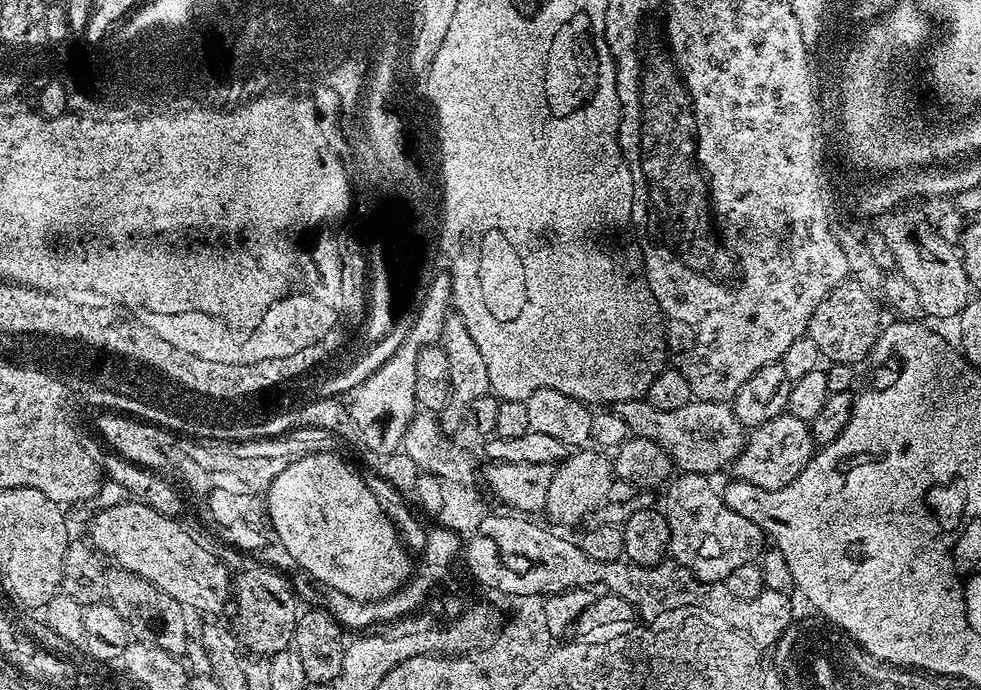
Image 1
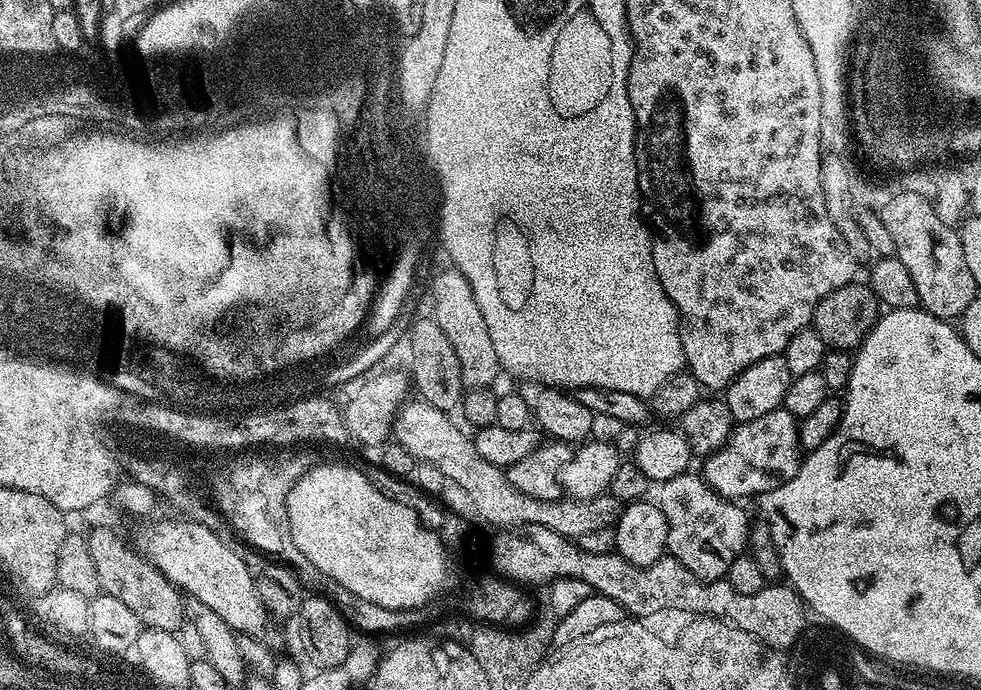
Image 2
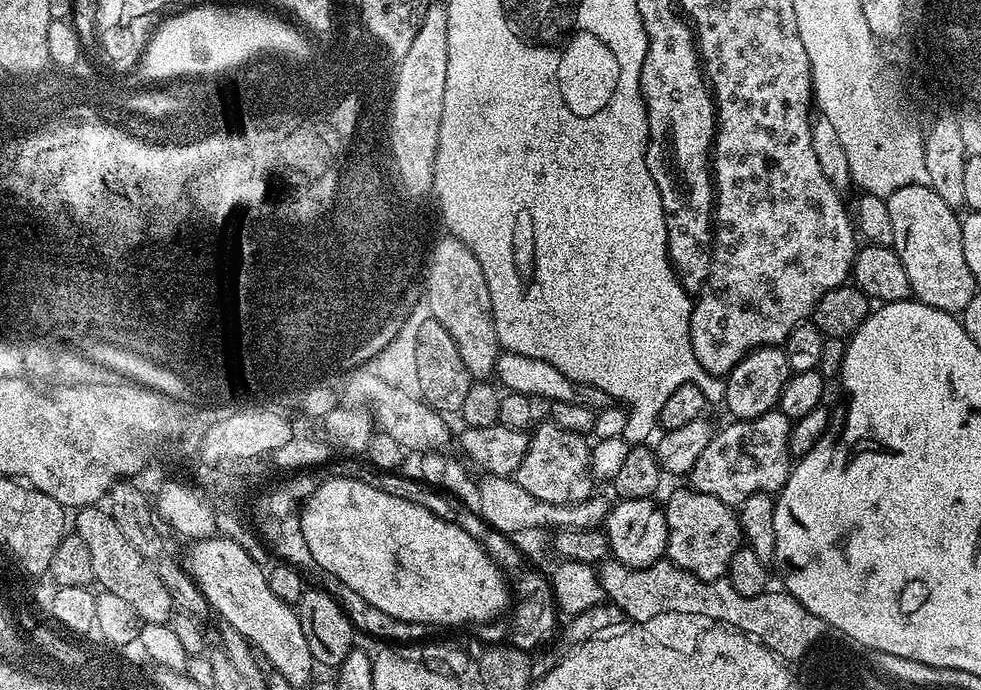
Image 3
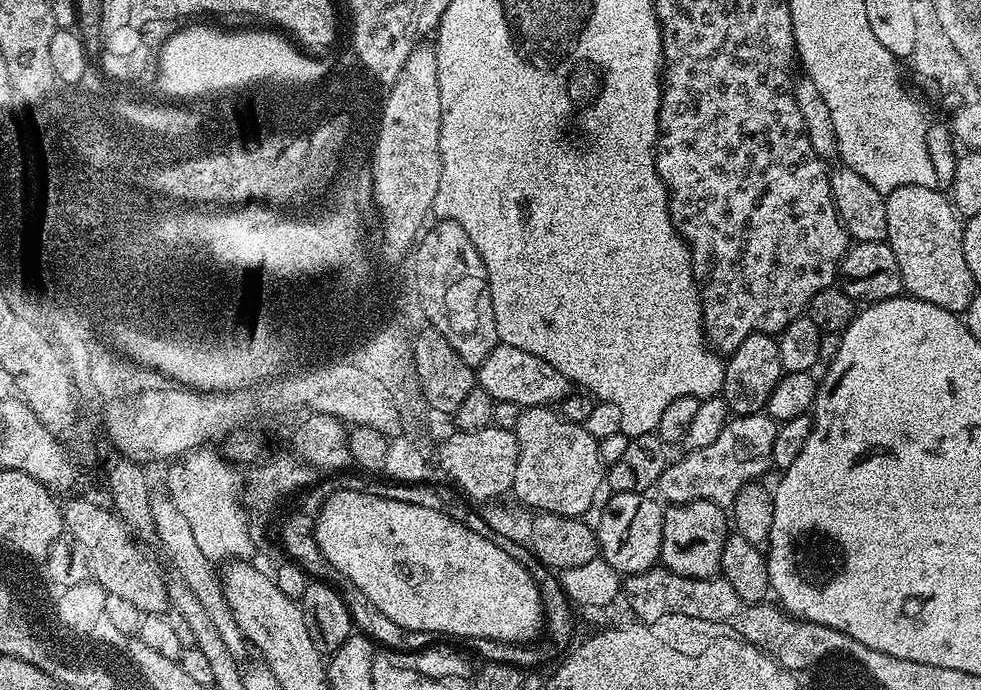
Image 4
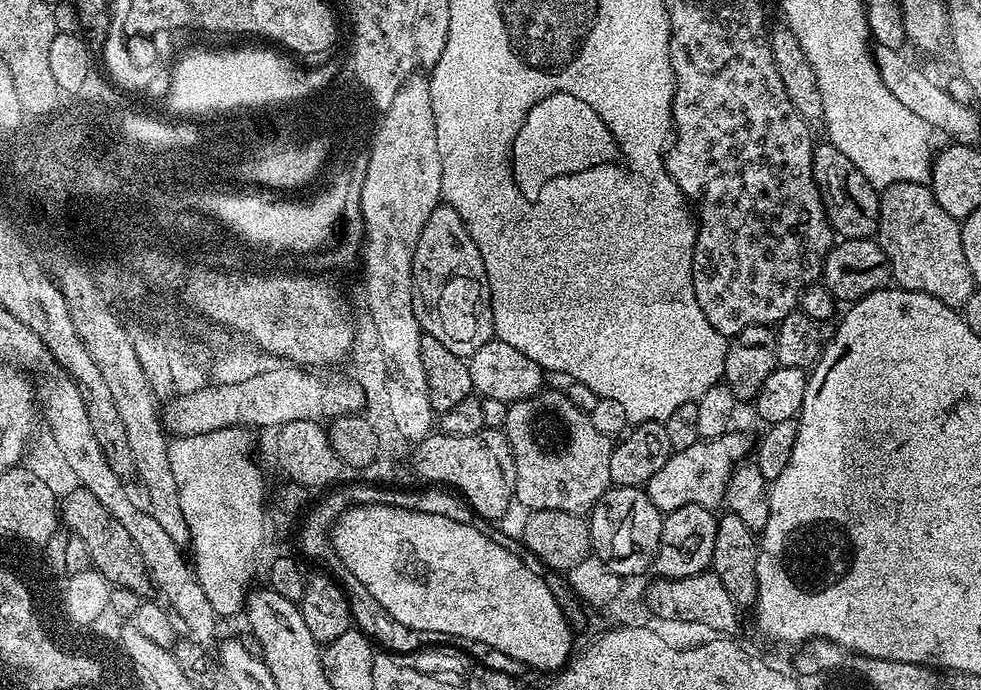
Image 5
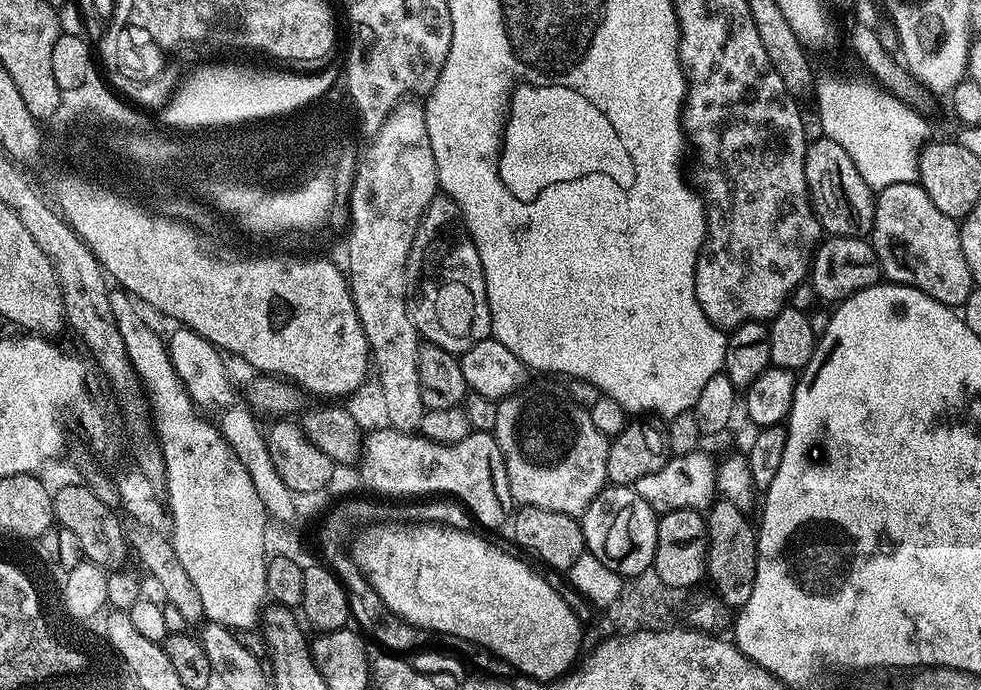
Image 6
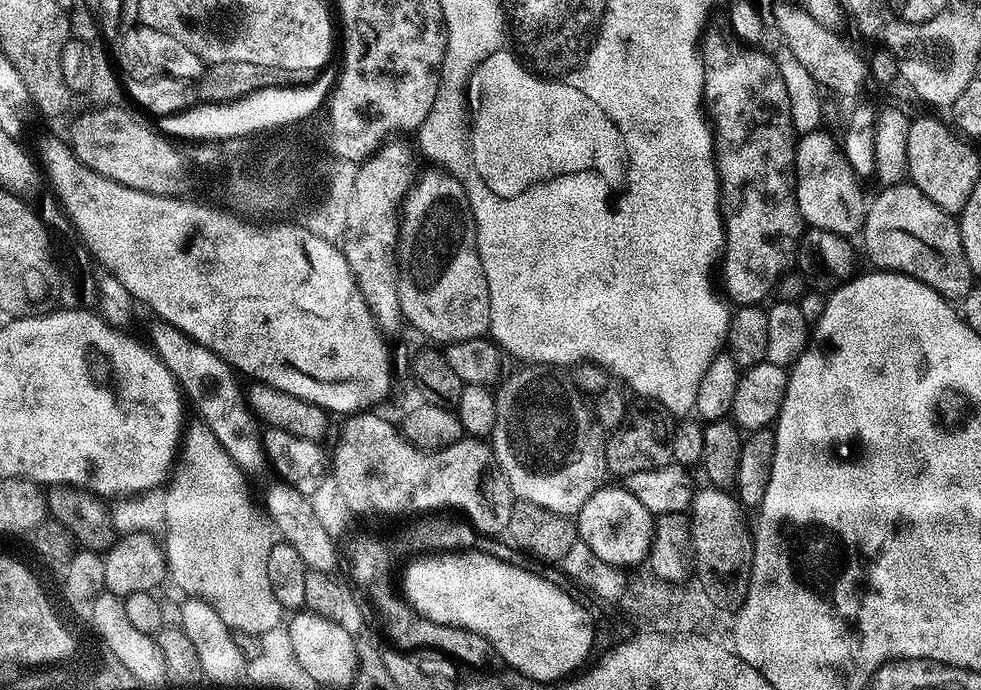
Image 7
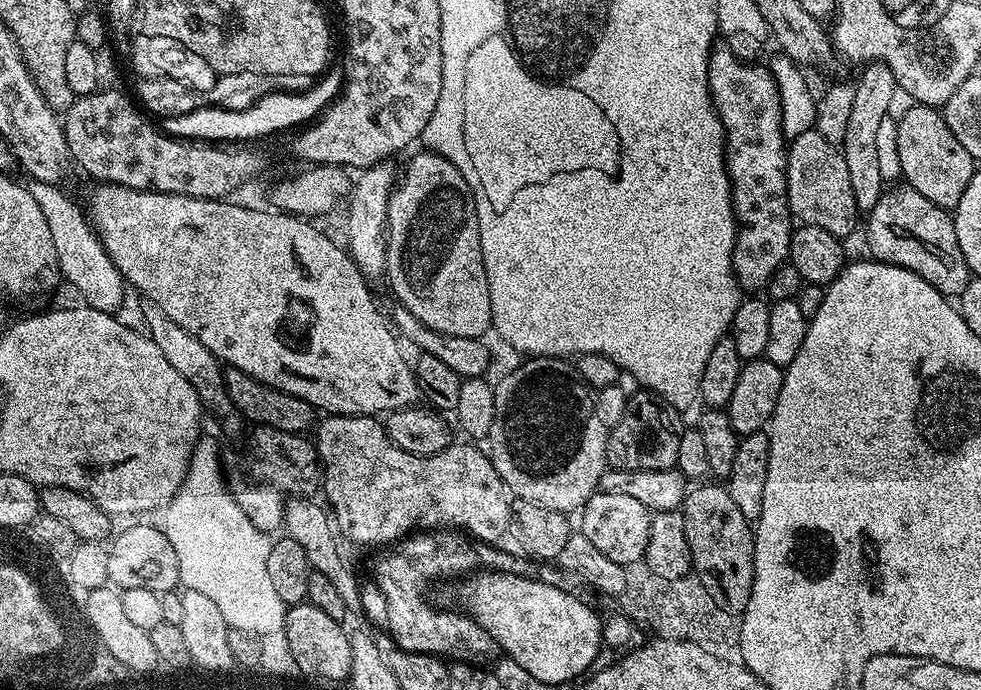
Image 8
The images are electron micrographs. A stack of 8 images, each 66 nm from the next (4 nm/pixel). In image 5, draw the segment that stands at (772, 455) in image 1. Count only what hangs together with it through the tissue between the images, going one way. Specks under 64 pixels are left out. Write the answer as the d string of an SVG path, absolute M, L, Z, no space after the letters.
M729 430L717 440L701 439L694 446L673 451L672 457L650 478L646 485L646 491L650 502L661 512L667 514L678 510L682 506L702 506L713 510L719 509L724 504L724 491L728 489L728 480L732 471L741 462L749 459L754 444L744 432Z

